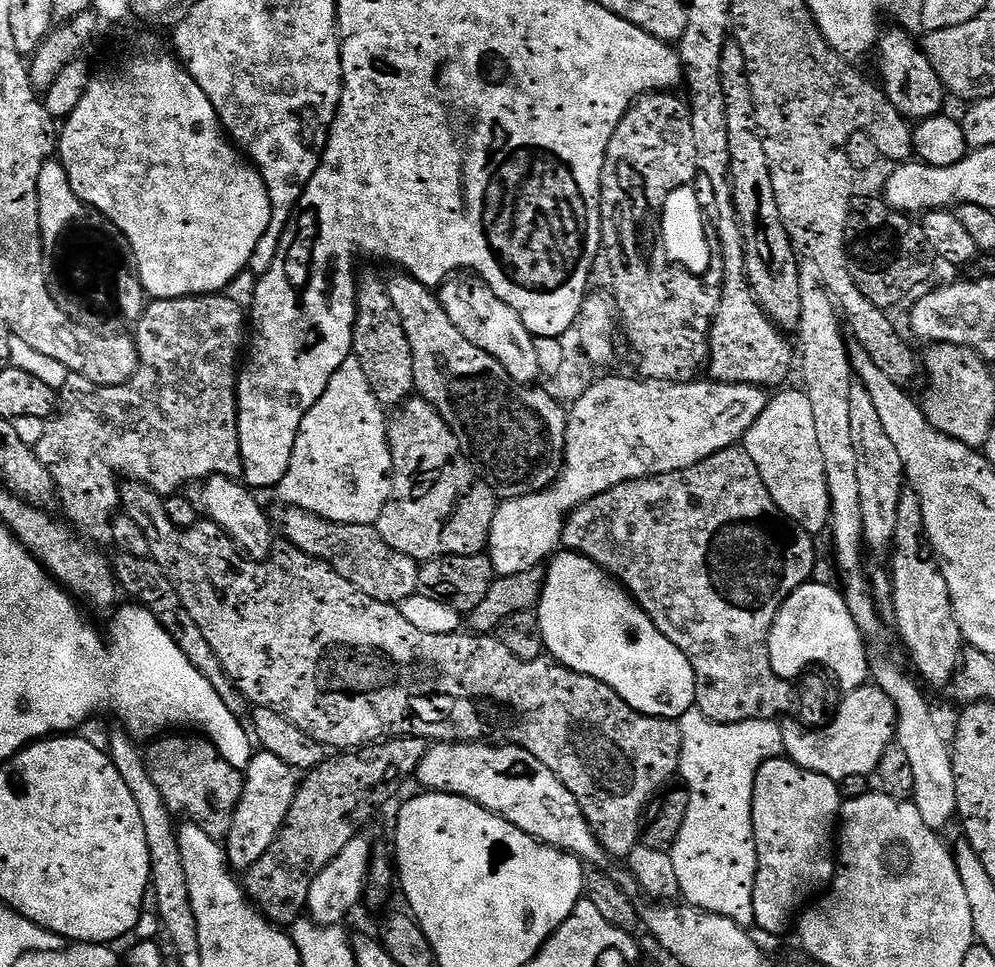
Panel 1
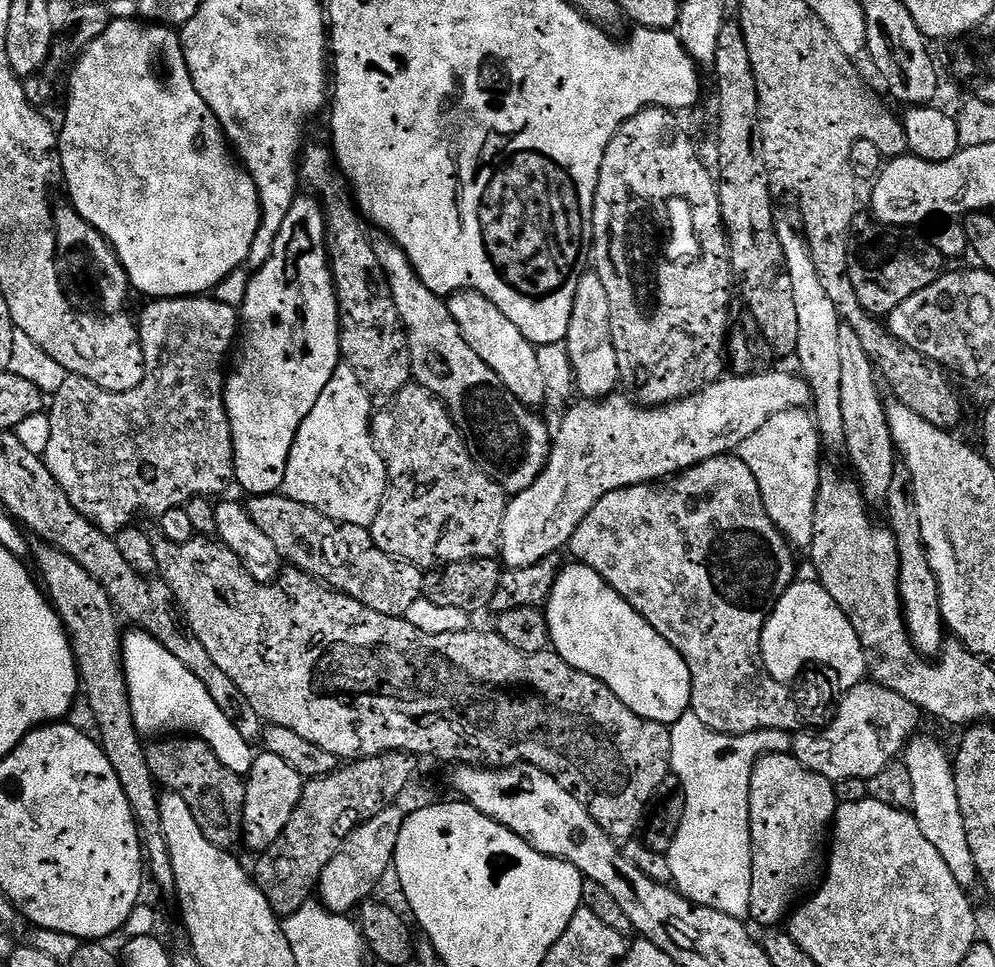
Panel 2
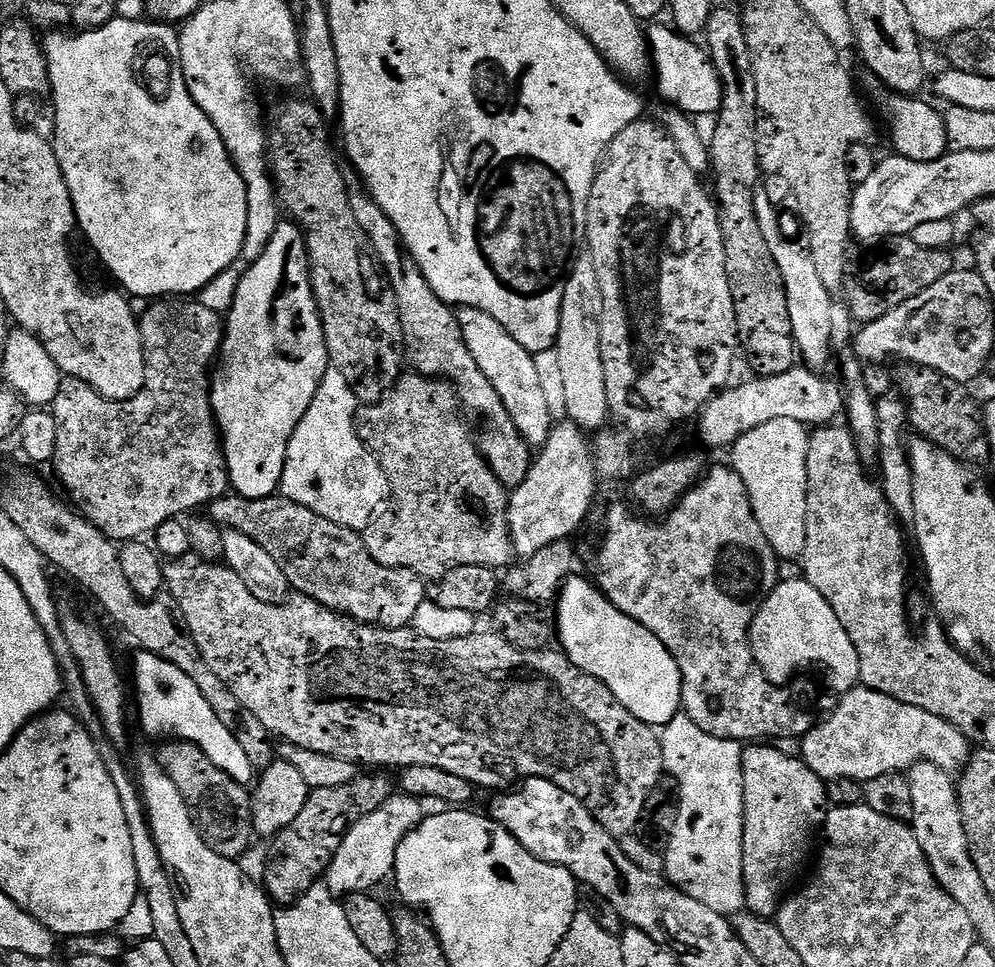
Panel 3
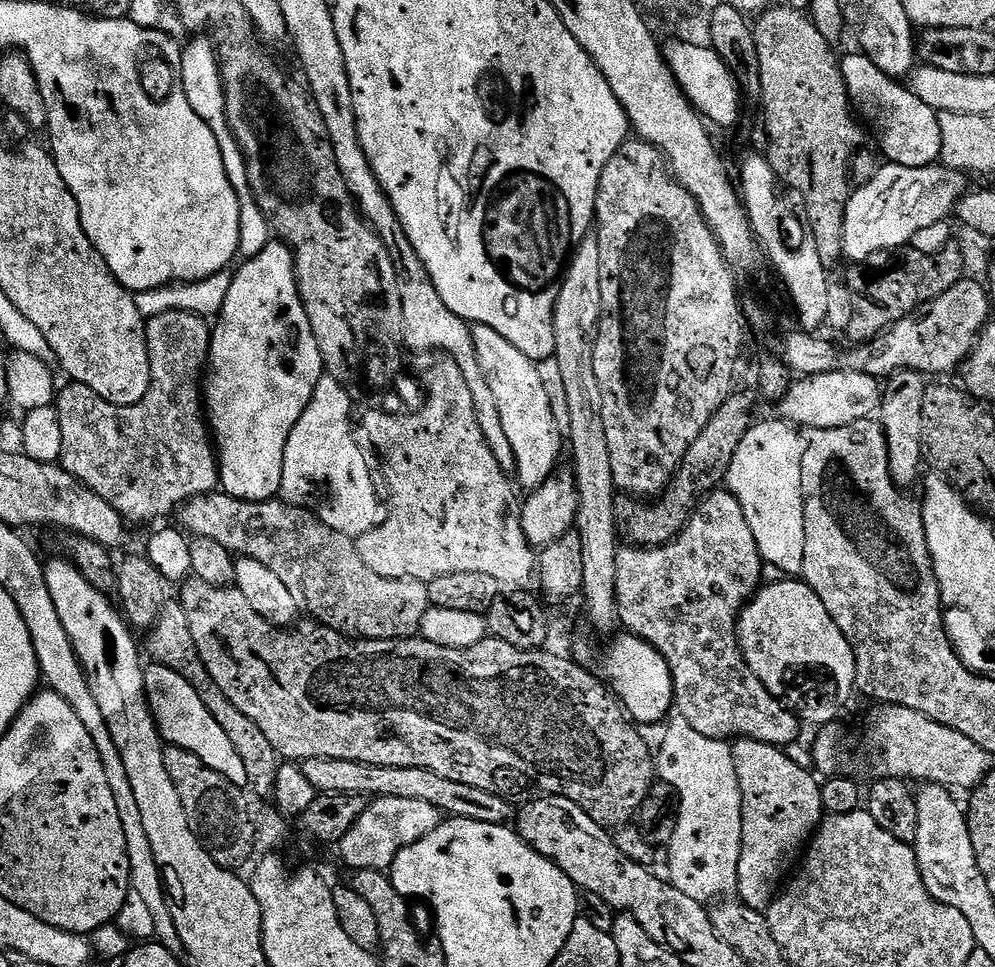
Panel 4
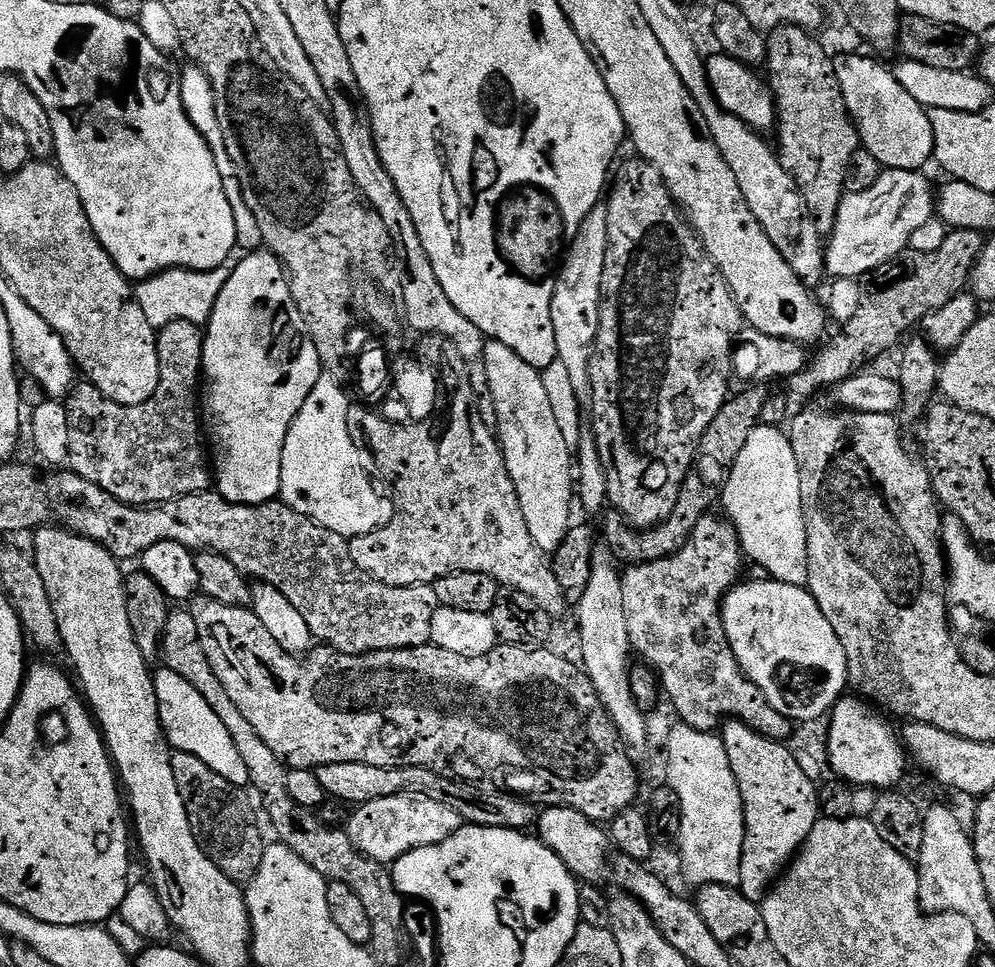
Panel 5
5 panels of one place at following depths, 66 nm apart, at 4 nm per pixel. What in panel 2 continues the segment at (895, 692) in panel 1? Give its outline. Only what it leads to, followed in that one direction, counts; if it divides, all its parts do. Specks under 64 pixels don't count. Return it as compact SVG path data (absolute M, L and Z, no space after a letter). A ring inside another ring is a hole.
M917 734L908 741L902 762L910 770L910 783L914 785L911 813L916 817L922 834L934 845L934 850L942 854L942 862L950 868L950 874L965 890L977 883L978 873L974 854L968 848L966 822L962 822L962 810L958 806L958 786L956 769L951 755L944 753L944 748L932 736Z

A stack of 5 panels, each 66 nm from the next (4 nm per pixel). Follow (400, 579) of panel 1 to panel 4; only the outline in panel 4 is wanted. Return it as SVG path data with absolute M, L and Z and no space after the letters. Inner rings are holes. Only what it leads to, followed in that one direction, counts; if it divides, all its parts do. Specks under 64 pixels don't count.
M217 490L188 501L179 509L179 516L179 523L192 536L214 538L237 557L252 556L262 562L262 566L270 566L270 570L282 578L286 590L294 594L294 602L305 613L309 612L313 621L325 624L336 632L362 640L406 640L420 631L422 618L430 607L427 583L422 580L382 578L382 574L374 574L374 570L362 562L353 537L326 526L307 508L289 504L280 498L239 500L223 490Z

